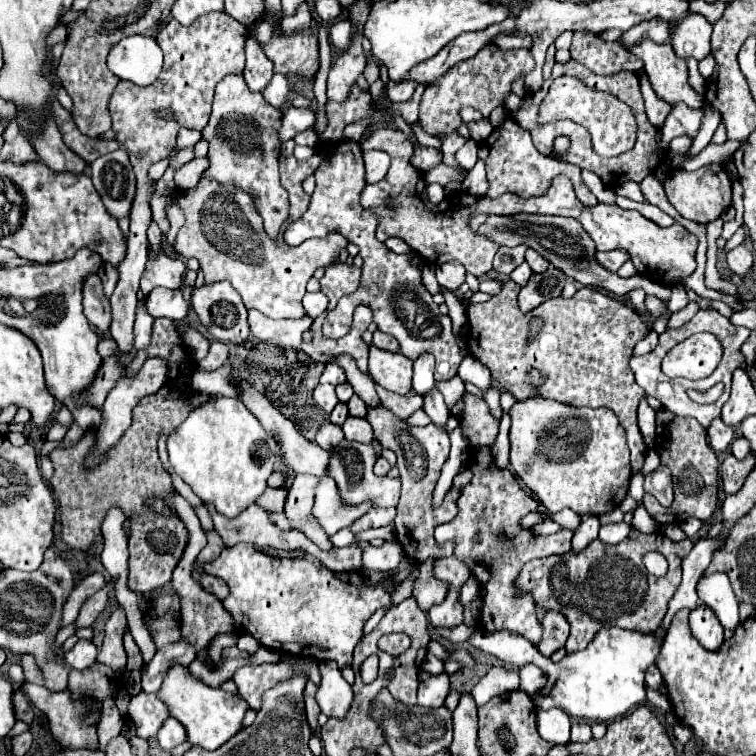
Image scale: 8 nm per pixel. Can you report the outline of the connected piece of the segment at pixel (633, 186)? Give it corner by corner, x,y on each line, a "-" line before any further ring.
625,181
621,187
619,187
619,195
623,197
629,197
633,201
645,201
641,189
639,189
639,183
633,183
633,181

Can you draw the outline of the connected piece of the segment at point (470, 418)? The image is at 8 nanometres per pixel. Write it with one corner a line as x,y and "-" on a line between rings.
471,393
463,395
465,415
463,415
463,435
471,445
493,445
499,433
499,419
489,413
487,403

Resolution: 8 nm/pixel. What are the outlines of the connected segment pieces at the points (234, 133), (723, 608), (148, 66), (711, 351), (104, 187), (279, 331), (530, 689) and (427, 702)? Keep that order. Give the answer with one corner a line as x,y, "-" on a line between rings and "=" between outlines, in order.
227,75
217,85
217,95
213,99
213,113
211,113
207,127
203,129
203,139
209,143
209,151
207,151
209,167
203,173
203,177
211,177
219,183
233,183
237,189
245,191
253,199
255,209
259,211
259,215
265,221
265,233
273,241
277,241
281,225
289,219
289,195
281,187
281,181
279,181
279,155
281,155
281,151
279,151
281,139
277,135
279,129
281,129
281,111
271,107
265,101
263,93
253,93
247,87
243,75
=
709,575
705,579
699,579
697,593
699,599
717,613
723,629
735,629
741,623
739,603
731,591
729,579
723,575
=
133,35
121,39
107,57
109,69
135,85
151,85
163,69
163,53
153,37
=
695,333
667,353
663,371
669,378
704,379
714,371
721,357
723,347
713,333
=
125,149
107,153
91,163
91,179
97,187
107,213
113,219
123,219
131,215
131,205
135,199
135,171
=
251,309
249,311
249,325
251,333
261,341
275,341
283,347
299,349
303,339
303,331
311,327
311,317
303,317
303,321
291,321
291,319
269,319
263,313
=
527,663
527,665
519,667
519,679
521,679
521,687
519,689
529,693
529,695
533,695
545,685
545,671
539,669
537,665
=
445,673
429,677
427,681
419,683
417,705
427,709
439,709
443,707
447,693
449,693
449,677

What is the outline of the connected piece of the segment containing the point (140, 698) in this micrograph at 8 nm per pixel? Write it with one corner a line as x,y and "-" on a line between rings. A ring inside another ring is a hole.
143,691
131,698
128,715
135,722
137,737
143,739
155,739
161,725
171,717
157,693
146,694

